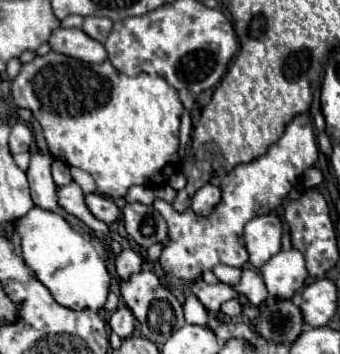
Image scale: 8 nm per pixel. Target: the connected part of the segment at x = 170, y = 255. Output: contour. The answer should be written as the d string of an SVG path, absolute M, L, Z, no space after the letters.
M299 114L285 126L283 136L269 146L265 156L259 156L249 164L239 164L223 178L223 202L215 208L213 214L201 218L195 216L193 210L177 212L165 200L155 200L153 208L167 220L169 226L169 240L163 246L163 254L159 258L161 268L183 282L199 280L205 270L213 270L219 264L241 268L249 260L245 246L239 238L243 226L255 216L273 212L285 200L287 192L297 186L303 170L311 168L317 162L317 154L319 150L313 124L309 116Z

